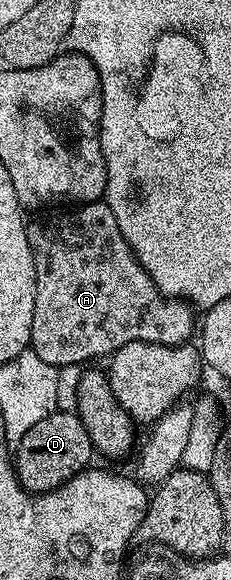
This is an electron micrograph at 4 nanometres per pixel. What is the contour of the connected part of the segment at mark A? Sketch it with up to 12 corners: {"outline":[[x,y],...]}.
{"outline":[[106,201],[27,222],[30,349],[57,368],[181,346]]}

